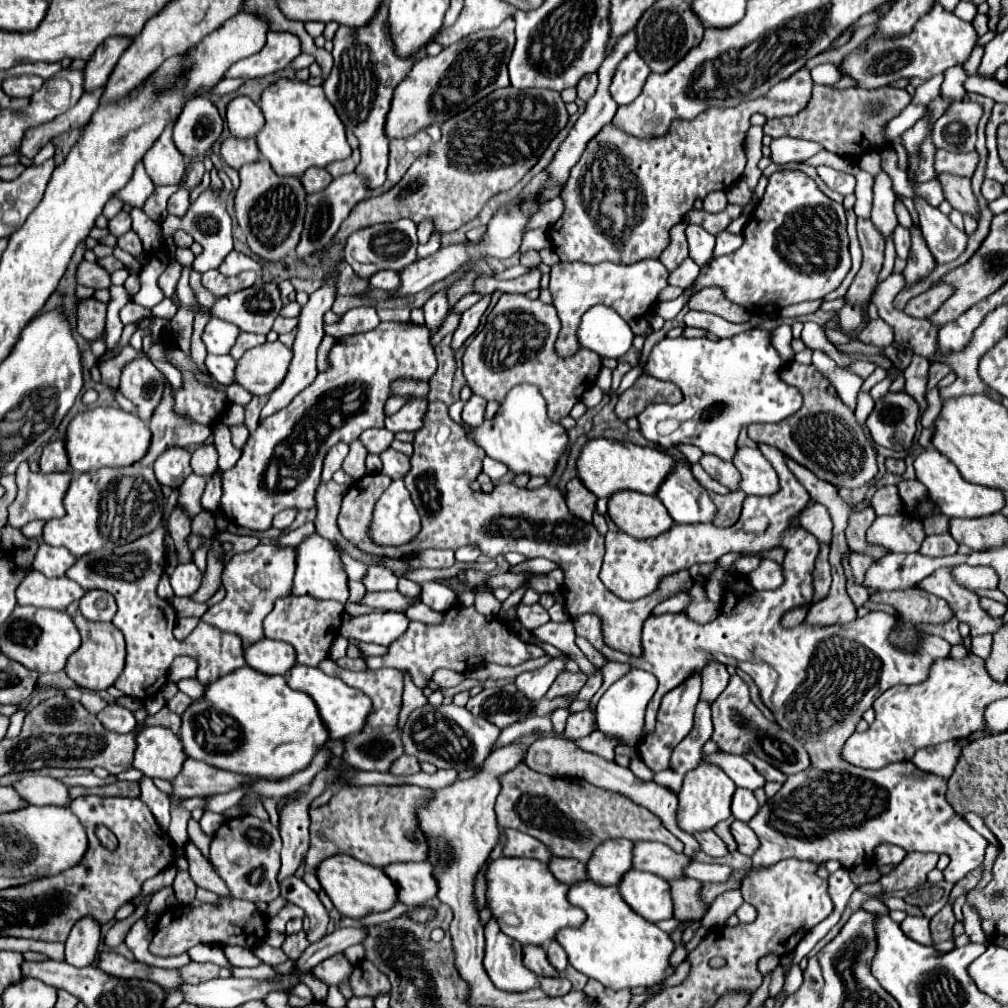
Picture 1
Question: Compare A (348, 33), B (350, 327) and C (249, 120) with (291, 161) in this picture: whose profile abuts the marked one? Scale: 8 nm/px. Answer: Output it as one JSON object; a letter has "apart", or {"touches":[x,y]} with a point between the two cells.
{"A":{"touches":[334,107]},"B":"apart","C":{"touches":[264,120]}}

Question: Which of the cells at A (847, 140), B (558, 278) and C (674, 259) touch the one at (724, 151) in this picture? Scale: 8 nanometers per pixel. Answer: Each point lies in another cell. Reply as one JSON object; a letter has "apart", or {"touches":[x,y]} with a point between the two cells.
{"A":{"touches":[799,111]},"B":{"touches":[609,261]},"C":{"touches":[669,238]}}

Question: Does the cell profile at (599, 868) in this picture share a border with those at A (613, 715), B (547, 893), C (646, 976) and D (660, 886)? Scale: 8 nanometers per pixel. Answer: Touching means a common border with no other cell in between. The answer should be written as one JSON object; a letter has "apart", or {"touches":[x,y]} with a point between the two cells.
{"A":"apart","B":"apart","C":{"touches":[602,884]},"D":{"touches":[623,875]}}

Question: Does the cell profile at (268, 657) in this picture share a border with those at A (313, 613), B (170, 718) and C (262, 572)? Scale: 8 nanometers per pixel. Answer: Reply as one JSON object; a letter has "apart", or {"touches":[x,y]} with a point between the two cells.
{"A":{"touches":[285,642]},"B":"apart","C":{"touches":[255,643]}}

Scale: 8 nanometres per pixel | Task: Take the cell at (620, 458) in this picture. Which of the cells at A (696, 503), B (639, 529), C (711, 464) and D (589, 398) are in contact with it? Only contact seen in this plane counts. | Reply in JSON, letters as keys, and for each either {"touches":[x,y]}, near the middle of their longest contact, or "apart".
{"A":{"touches":[665,478]},"B":{"touches":[633,490]},"C":"apart","D":"apart"}

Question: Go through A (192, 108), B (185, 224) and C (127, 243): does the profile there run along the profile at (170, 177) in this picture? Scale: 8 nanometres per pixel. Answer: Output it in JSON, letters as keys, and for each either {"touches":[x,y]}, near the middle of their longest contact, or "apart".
{"A":{"touches":[174,142]},"B":"apart","C":"apart"}

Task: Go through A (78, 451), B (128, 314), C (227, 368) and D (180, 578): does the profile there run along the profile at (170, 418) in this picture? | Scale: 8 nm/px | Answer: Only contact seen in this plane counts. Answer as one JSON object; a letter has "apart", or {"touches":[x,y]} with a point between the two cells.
{"A":{"touches":[151,442]},"B":"apart","C":"apart","D":"apart"}

